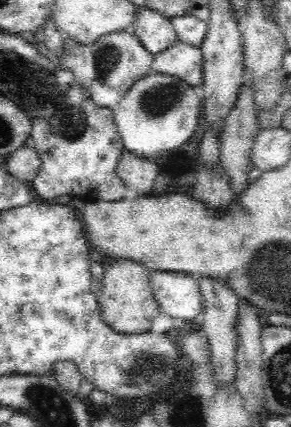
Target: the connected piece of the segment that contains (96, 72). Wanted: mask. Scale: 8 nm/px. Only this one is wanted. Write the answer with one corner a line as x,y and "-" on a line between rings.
118,30
106,36
100,36
98,42
80,46
74,40
64,38
64,48
60,52
60,68
72,72
74,80
90,94
90,100
100,108
116,108
124,94
148,72
152,72
154,54
150,54
144,44
134,36
132,30

